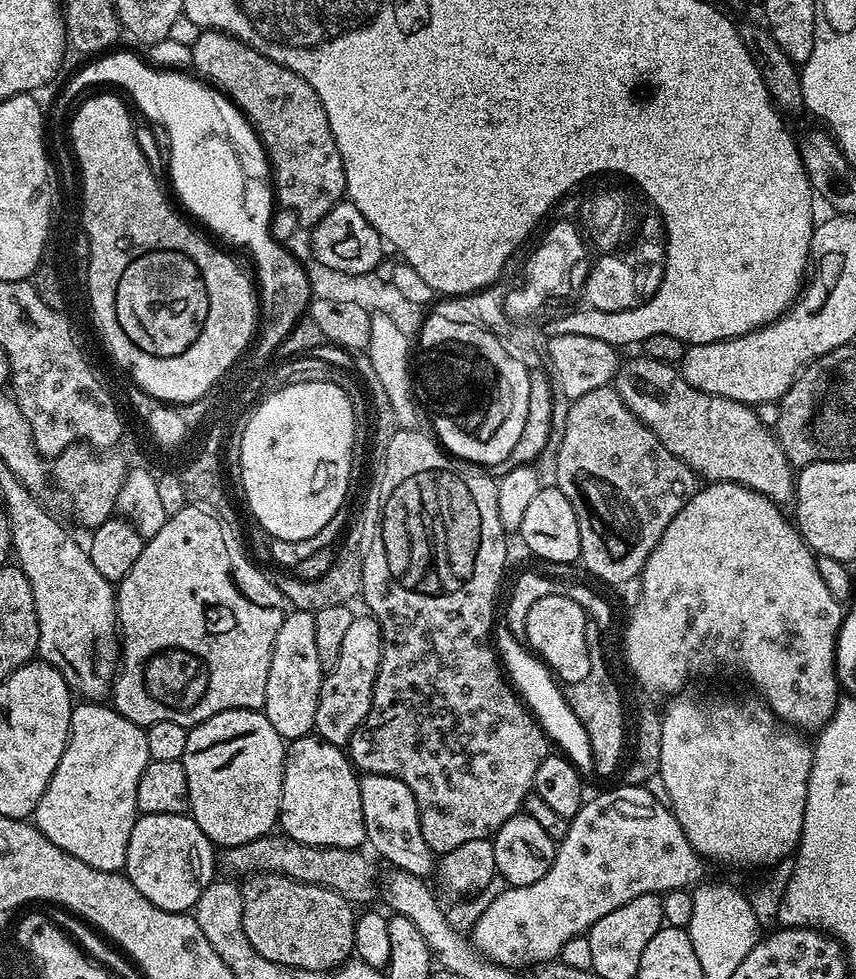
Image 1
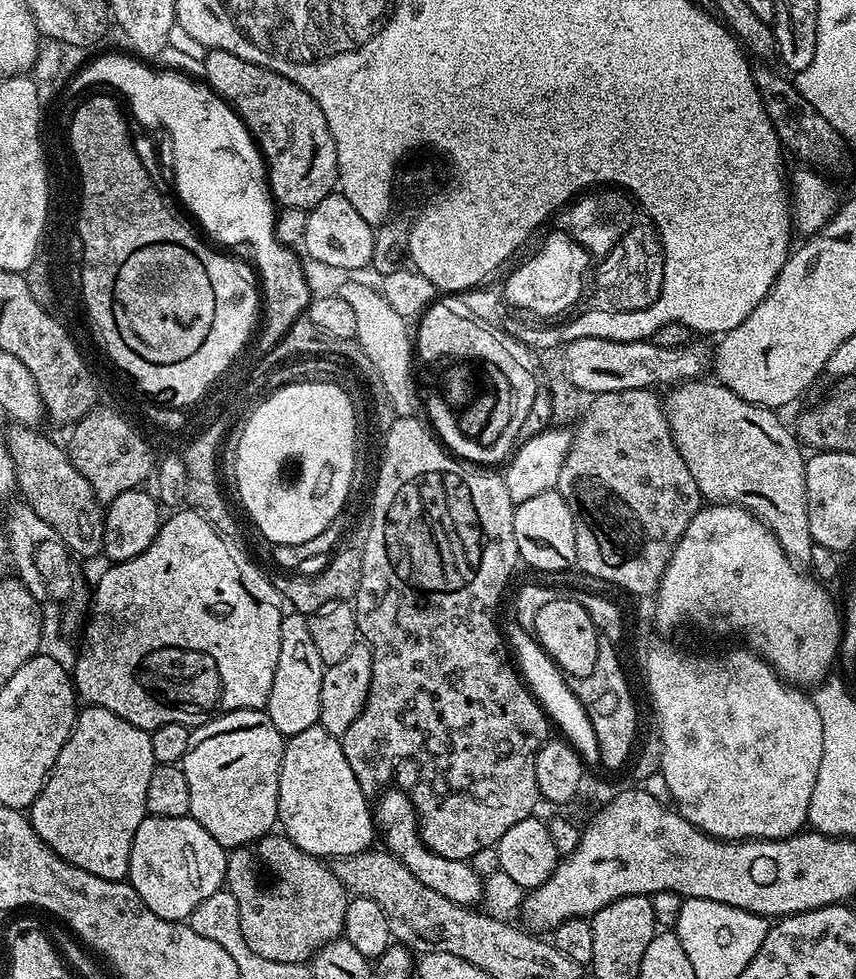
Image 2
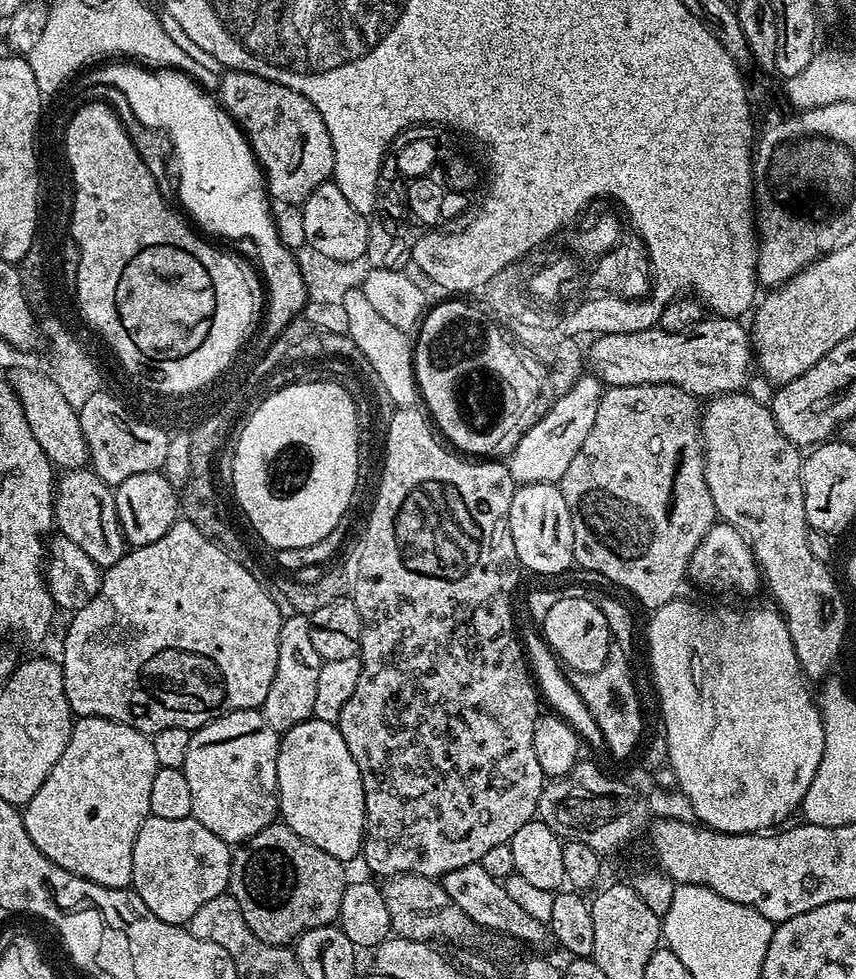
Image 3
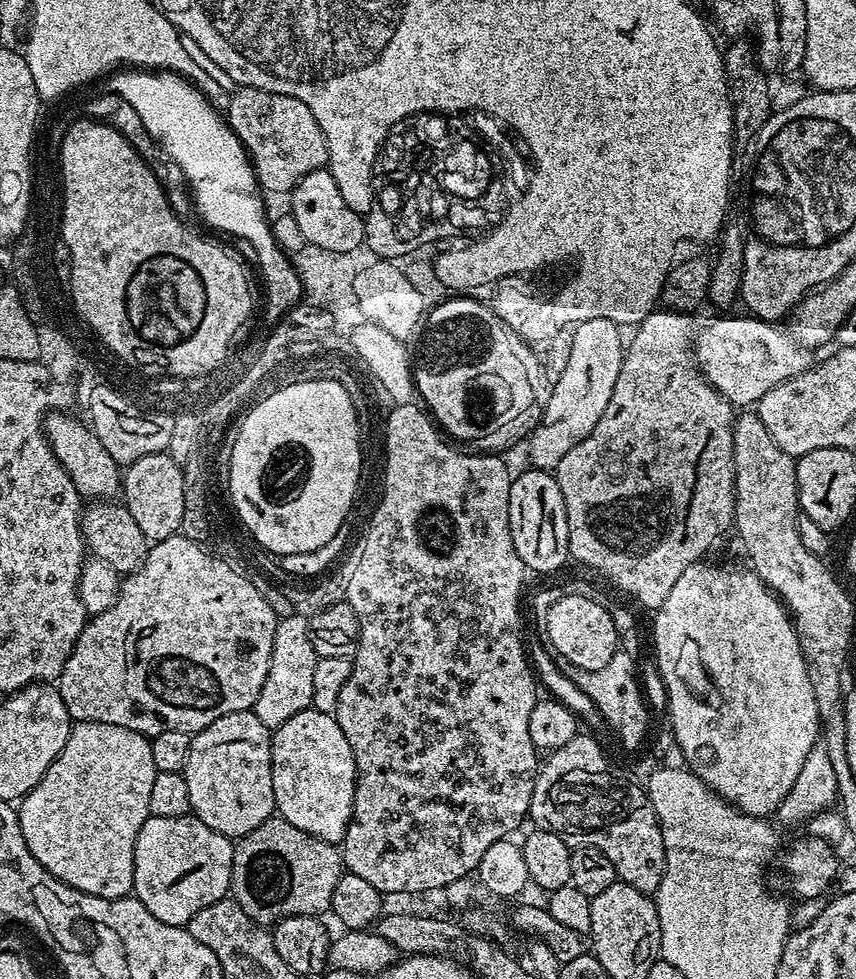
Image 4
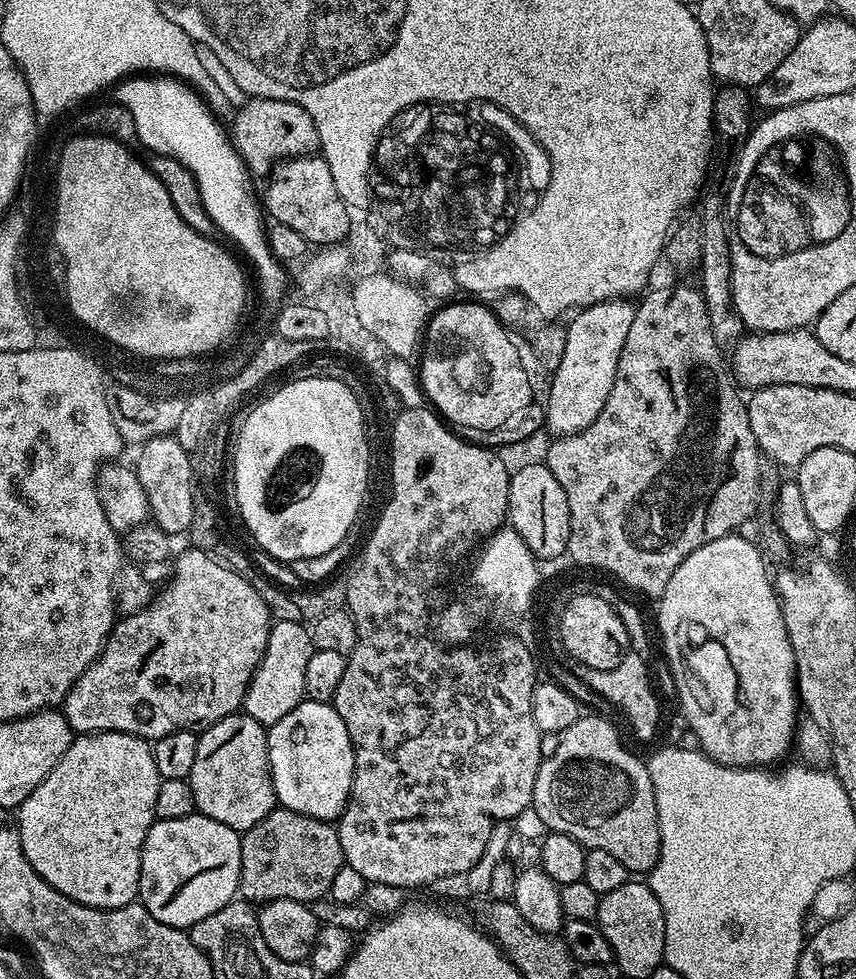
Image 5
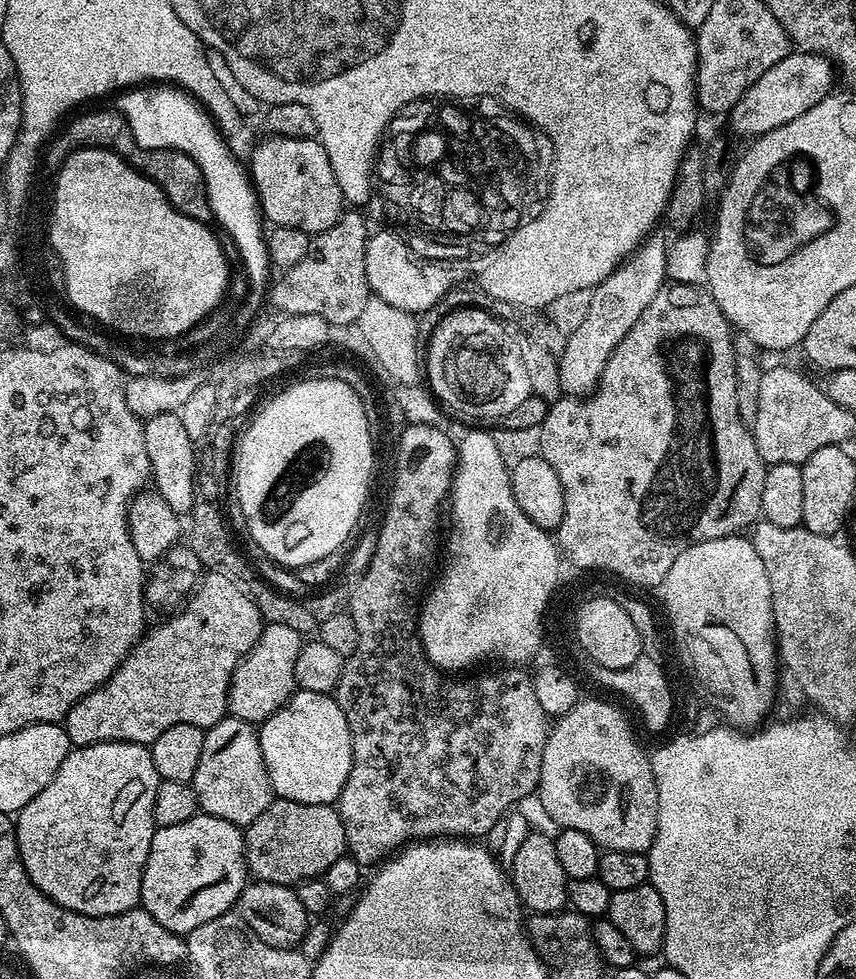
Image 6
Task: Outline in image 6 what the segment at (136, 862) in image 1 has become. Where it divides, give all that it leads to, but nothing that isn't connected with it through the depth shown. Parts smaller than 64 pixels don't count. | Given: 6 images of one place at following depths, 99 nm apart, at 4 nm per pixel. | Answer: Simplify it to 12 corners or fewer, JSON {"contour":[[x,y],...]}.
{"contour":[[197,814],[157,828],[140,904],[186,934],[233,911],[243,831]]}

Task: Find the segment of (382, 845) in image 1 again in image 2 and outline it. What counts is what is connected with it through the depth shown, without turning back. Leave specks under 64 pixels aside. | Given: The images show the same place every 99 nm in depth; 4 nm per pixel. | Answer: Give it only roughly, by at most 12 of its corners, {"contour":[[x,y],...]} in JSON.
{"contour":[[401,788],[374,804],[383,847],[455,904],[479,905],[482,876],[469,861],[442,858],[420,836]]}

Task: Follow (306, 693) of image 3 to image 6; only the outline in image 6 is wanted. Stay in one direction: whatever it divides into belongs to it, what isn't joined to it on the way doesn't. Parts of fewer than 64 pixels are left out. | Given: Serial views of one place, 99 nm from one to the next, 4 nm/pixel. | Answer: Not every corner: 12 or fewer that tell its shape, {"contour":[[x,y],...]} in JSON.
{"contour":[[265,623],[232,672],[228,712],[259,726],[297,691],[302,635]]}

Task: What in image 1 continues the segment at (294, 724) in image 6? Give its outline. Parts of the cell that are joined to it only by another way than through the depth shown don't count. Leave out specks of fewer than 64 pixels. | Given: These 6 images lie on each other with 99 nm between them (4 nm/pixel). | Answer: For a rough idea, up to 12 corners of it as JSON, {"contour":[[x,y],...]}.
{"contour":[[315,734],[287,745],[278,824],[365,843],[358,772]]}

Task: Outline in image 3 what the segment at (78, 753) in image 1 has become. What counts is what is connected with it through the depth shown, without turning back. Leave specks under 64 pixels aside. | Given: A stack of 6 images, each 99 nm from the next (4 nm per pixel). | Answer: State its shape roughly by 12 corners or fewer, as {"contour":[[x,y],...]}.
{"contour":[[79,717],[26,834],[107,888],[132,882],[157,767],[145,733]]}

